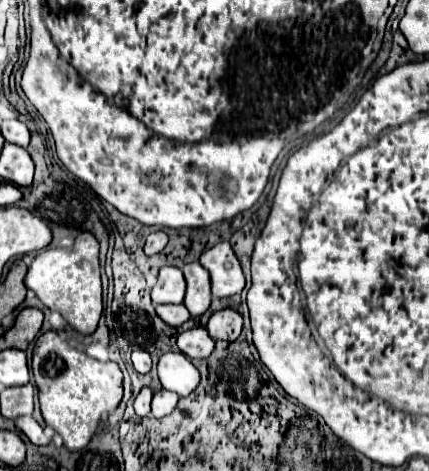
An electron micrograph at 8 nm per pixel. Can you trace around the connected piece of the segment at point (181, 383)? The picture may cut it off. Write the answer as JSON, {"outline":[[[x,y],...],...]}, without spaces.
{"outline":[[[165,353],[159,359],[157,375],[163,389],[173,391],[181,397],[189,395],[199,385],[199,371],[183,353]]]}

